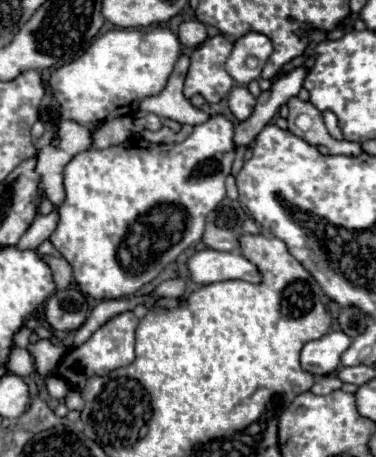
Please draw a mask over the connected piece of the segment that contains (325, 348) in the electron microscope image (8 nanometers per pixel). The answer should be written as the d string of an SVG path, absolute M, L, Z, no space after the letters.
M328 332L320 340L312 340L302 350L302 368L314 376L332 374L340 368L340 356L352 340L344 332Z

